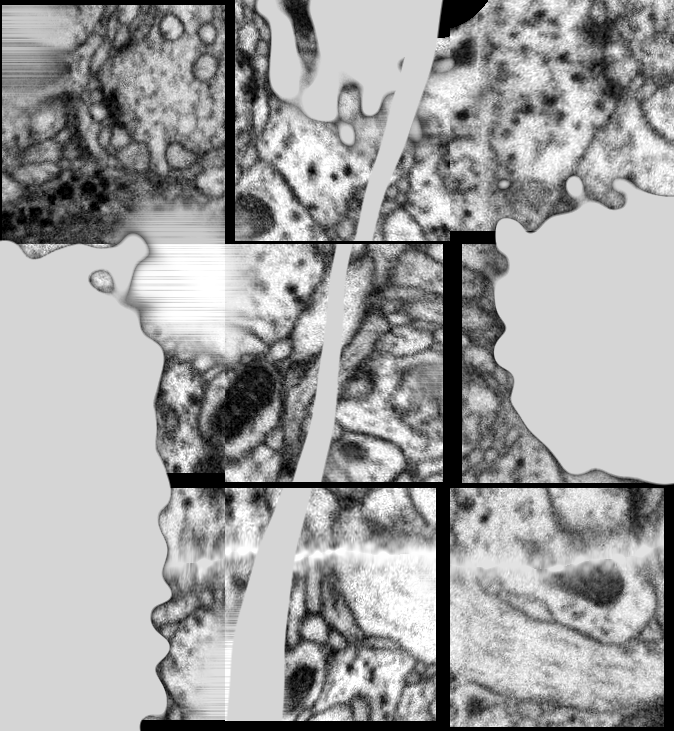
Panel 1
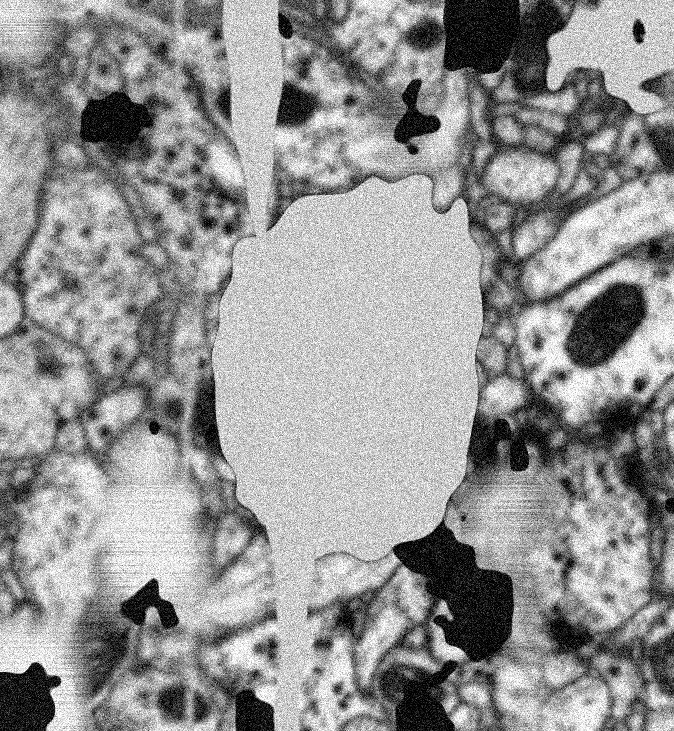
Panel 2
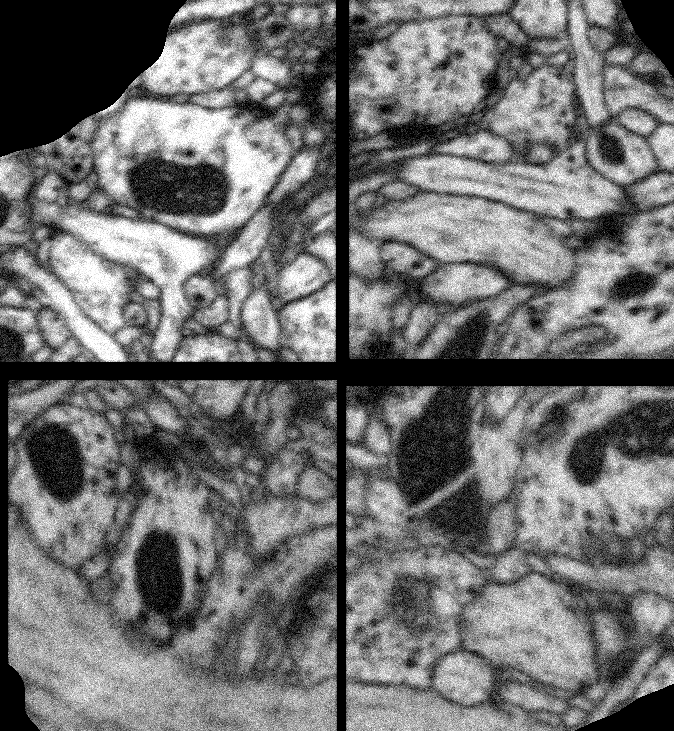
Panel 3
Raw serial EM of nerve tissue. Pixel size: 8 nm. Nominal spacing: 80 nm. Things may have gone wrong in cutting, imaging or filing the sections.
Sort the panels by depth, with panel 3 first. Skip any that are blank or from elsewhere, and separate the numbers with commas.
3, 2, 1

